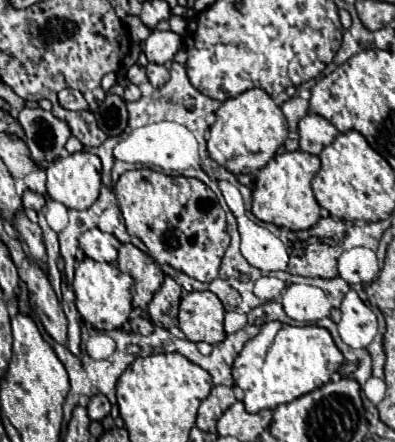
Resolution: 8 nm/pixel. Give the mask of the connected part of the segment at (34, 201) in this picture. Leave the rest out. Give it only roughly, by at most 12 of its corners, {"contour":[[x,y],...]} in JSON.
{"contour":[[26,190],[22,196],[24,208],[42,210],[46,204],[42,194]]}

